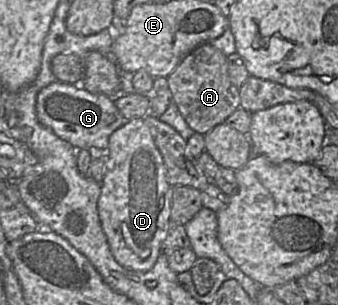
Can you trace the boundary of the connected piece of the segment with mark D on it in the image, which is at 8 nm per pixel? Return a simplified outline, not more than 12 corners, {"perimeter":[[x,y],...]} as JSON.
{"perimeter":[[143,118],[110,135],[98,214],[121,266],[146,272],[171,188]]}

